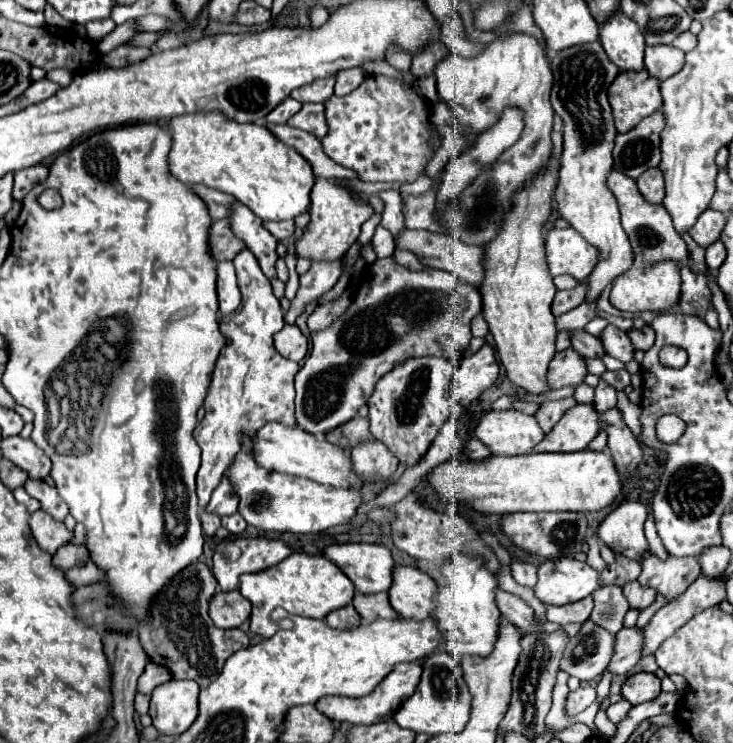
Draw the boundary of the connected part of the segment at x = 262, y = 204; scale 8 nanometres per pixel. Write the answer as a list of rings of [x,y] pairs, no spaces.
[[[213,110],[177,116],[169,122],[169,128],[173,134],[169,170],[177,180],[229,192],[261,220],[293,220],[309,210],[309,192],[315,184],[313,168],[267,126],[241,124]]]

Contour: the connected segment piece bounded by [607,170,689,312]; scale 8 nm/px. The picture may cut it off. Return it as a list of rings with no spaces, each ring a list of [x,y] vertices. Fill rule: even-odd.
[[[613,170],[607,178],[607,184],[617,198],[619,212],[621,212],[621,226],[627,232],[635,252],[633,268],[615,278],[609,300],[617,310],[623,310],[623,312],[667,312],[679,300],[681,284],[679,264],[689,262],[689,250],[685,242],[681,240],[681,236],[677,234],[677,230],[673,228],[669,212],[663,206],[645,202],[633,179],[622,172]],[[667,260],[675,264],[659,264]]]

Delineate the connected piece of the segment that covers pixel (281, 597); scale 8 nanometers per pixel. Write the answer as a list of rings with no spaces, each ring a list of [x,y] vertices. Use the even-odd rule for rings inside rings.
[[[293,552],[293,556],[285,558],[281,564],[269,570],[241,576],[239,592],[253,604],[253,612],[249,618],[251,632],[261,634],[263,638],[269,638],[275,634],[275,622],[271,620],[273,608],[281,606],[289,614],[301,614],[307,618],[325,618],[331,610],[337,610],[353,600],[355,586],[324,555],[309,558],[304,552]]]

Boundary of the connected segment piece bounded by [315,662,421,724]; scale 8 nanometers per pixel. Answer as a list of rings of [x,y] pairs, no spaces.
[[[417,662],[399,664],[397,668],[393,668],[393,672],[389,676],[385,676],[385,680],[379,684],[379,688],[373,690],[373,694],[363,696],[363,698],[323,696],[323,700],[319,700],[315,706],[317,706],[319,712],[323,712],[331,720],[339,720],[339,722],[343,722],[343,720],[345,722],[351,722],[351,724],[373,724],[373,722],[381,722],[385,718],[391,718],[391,714],[395,714],[397,708],[415,692],[415,688],[419,684],[419,676],[421,676],[421,666]]]

